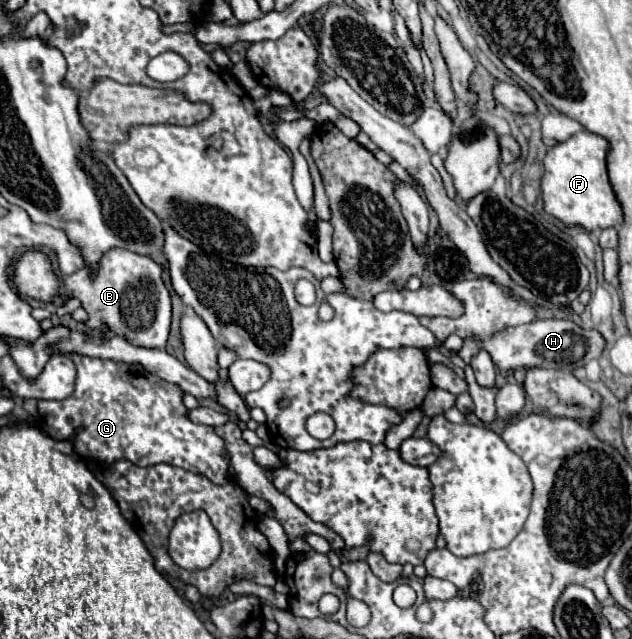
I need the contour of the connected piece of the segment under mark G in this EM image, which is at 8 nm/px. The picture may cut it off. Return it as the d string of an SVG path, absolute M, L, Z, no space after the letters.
M72 354L70 358L78 368L74 394L62 402L38 402L42 424L54 440L72 440L74 450L82 458L100 458L108 464L130 460L138 466L166 462L204 474L214 484L228 482L224 442L210 426L194 424L186 418L180 386L164 380L146 380L148 374L132 374L122 362L80 354Z

